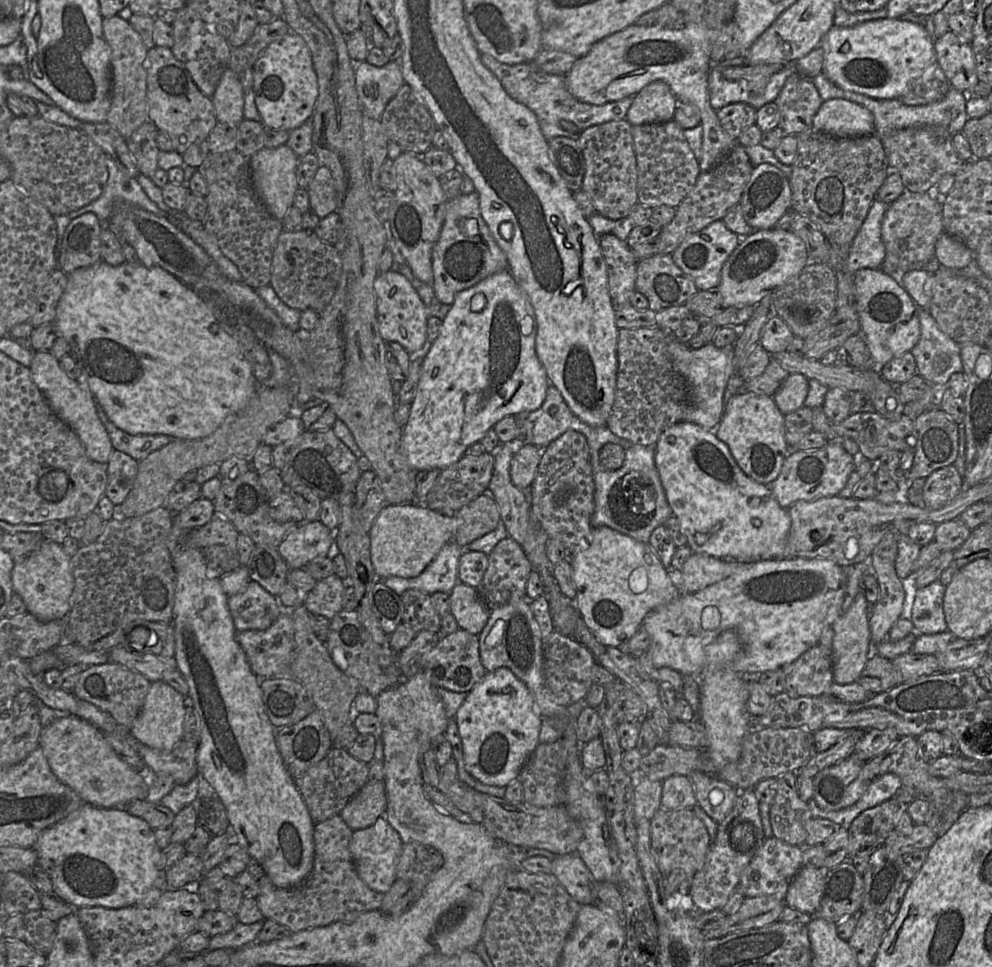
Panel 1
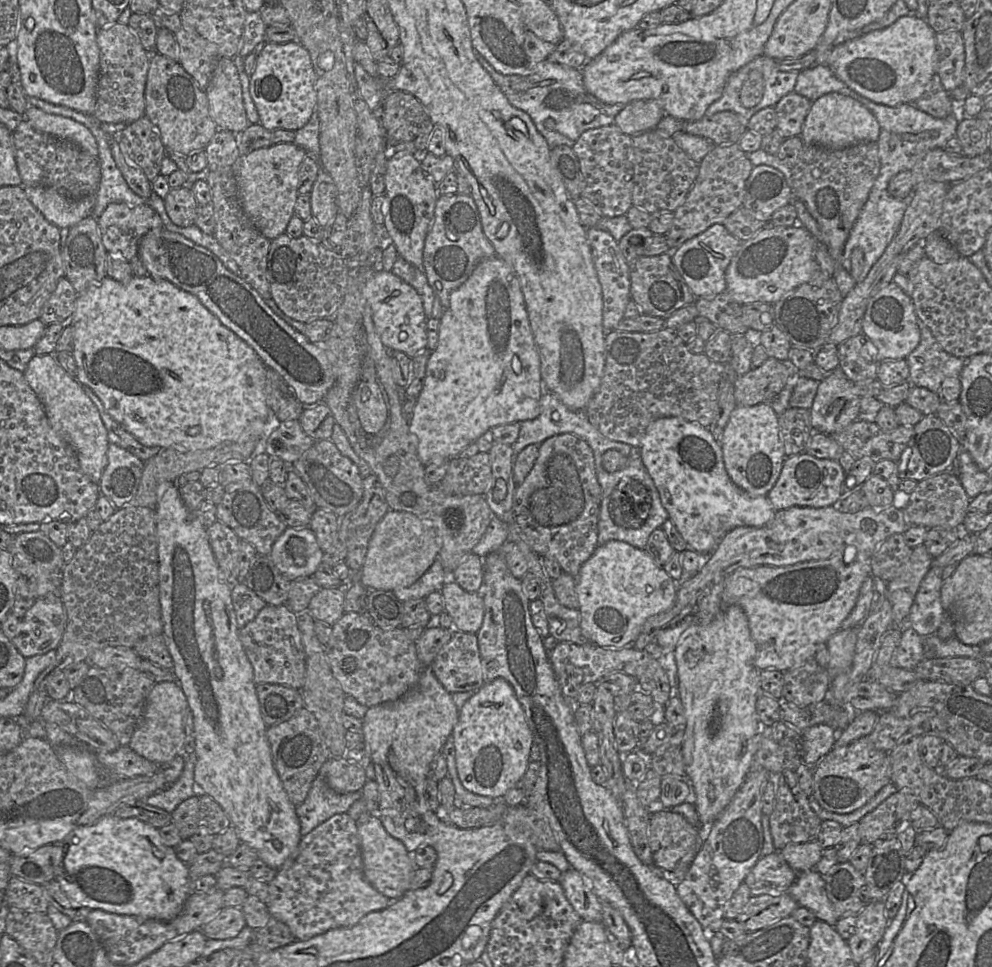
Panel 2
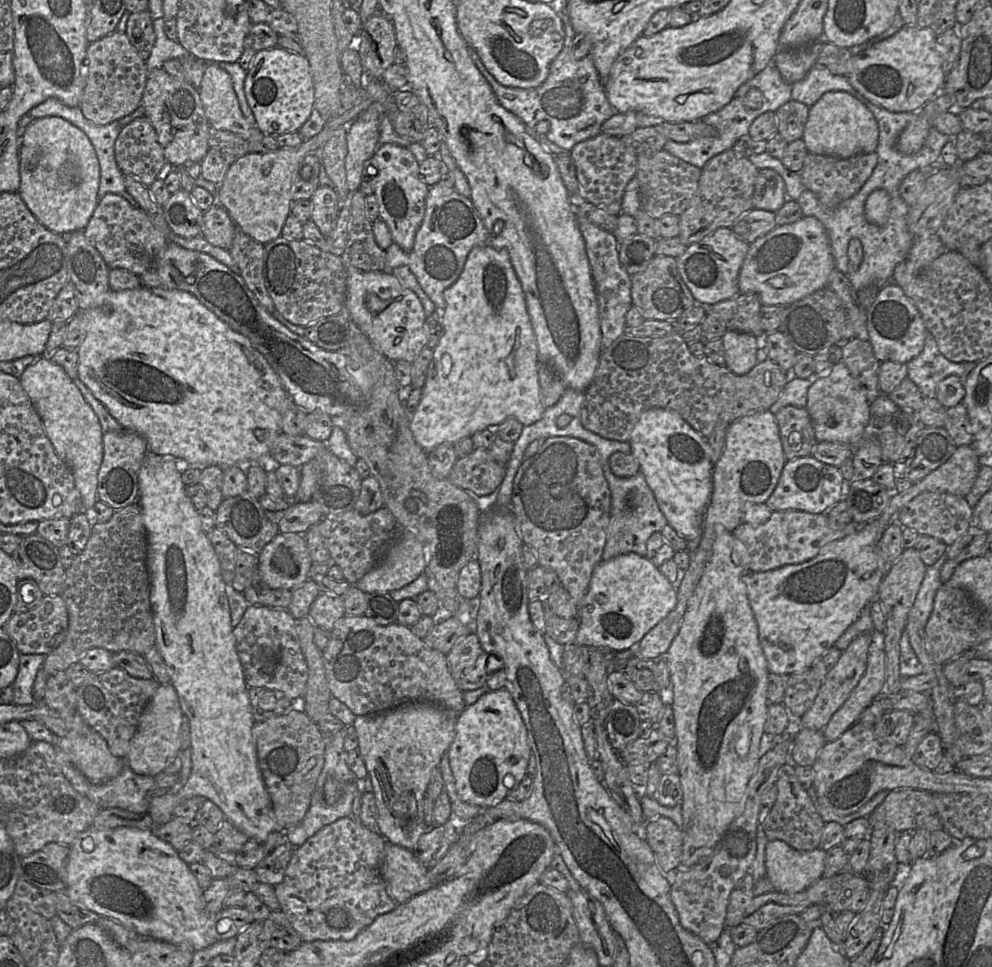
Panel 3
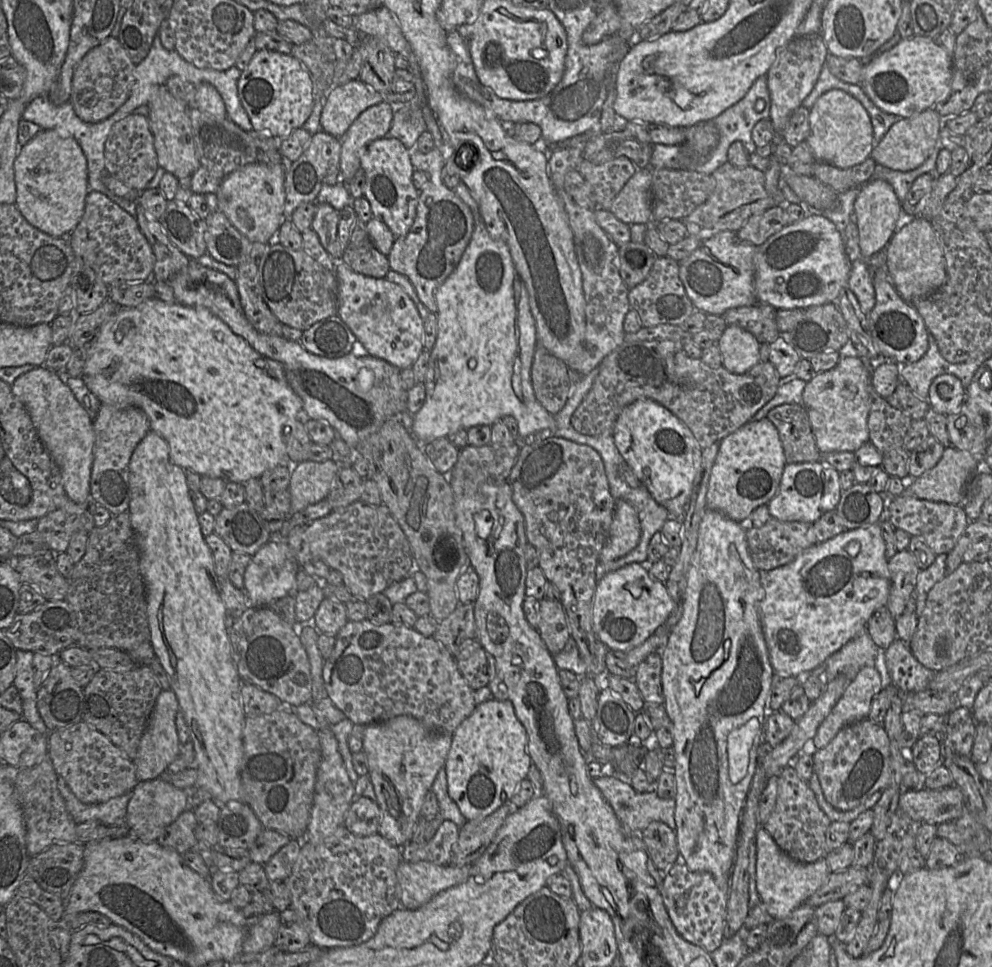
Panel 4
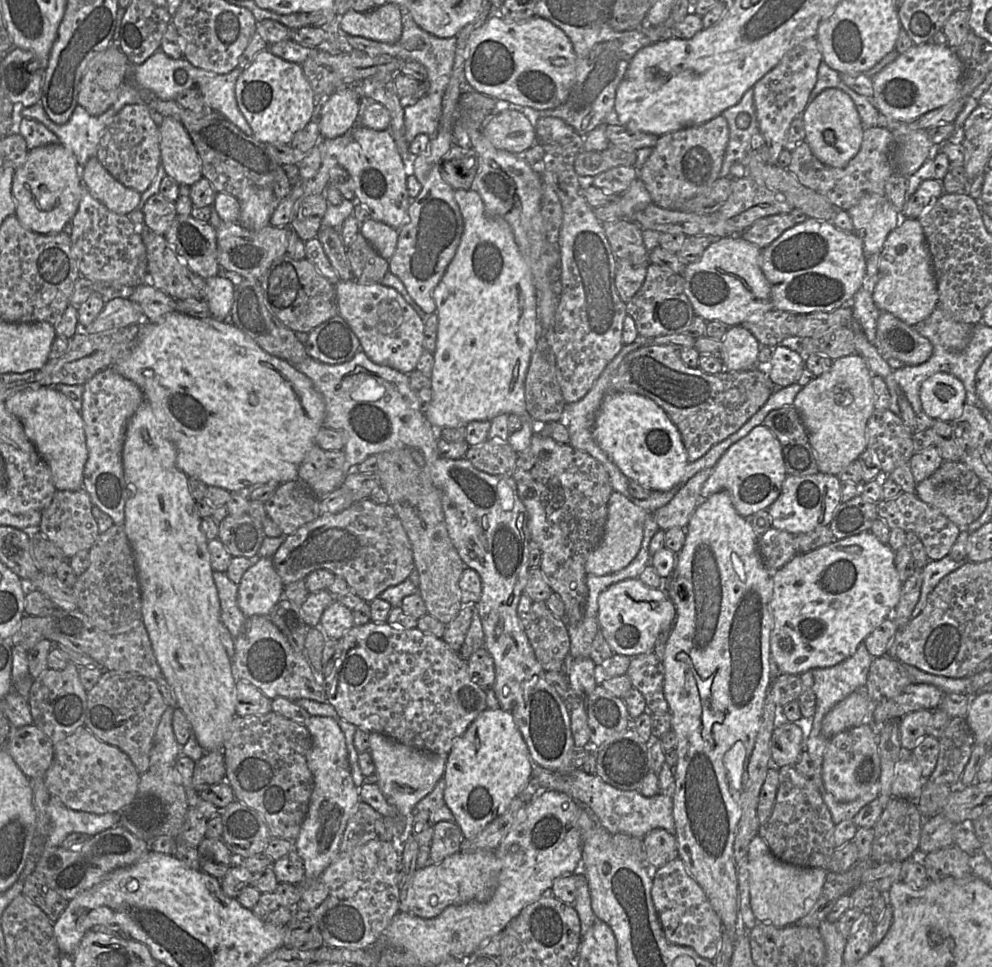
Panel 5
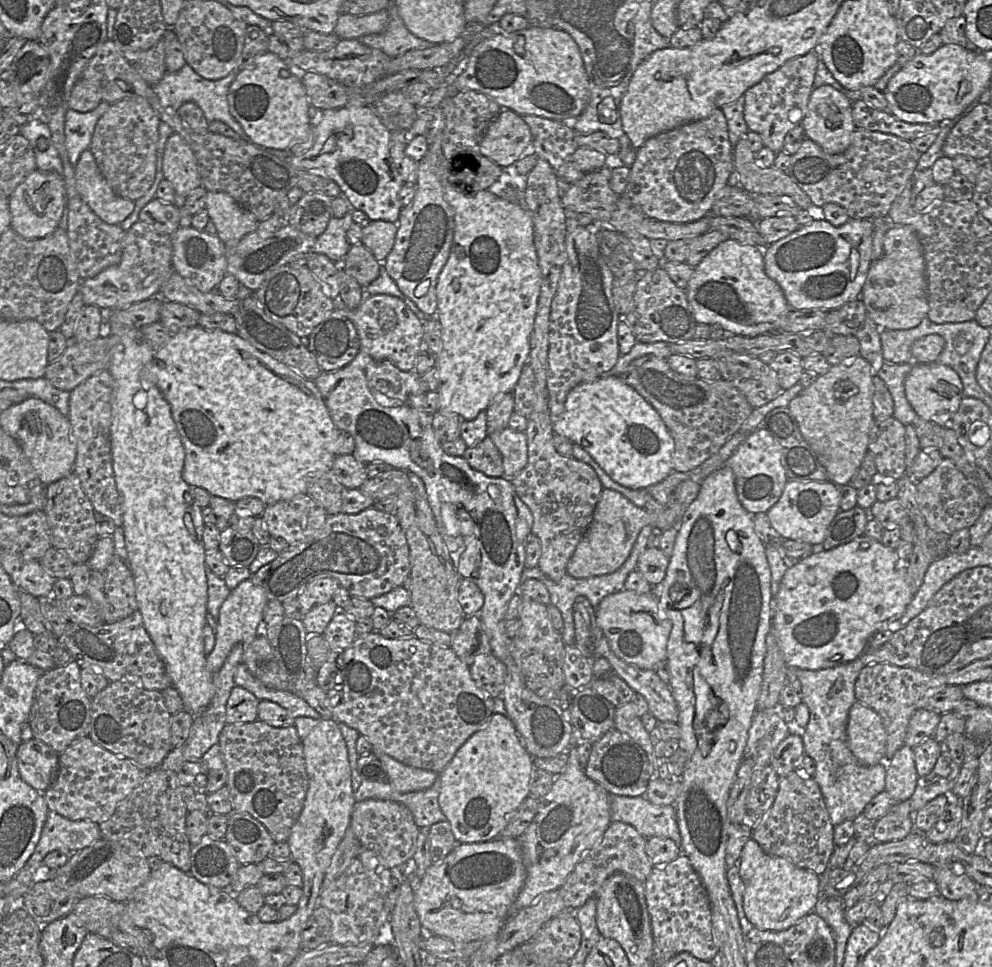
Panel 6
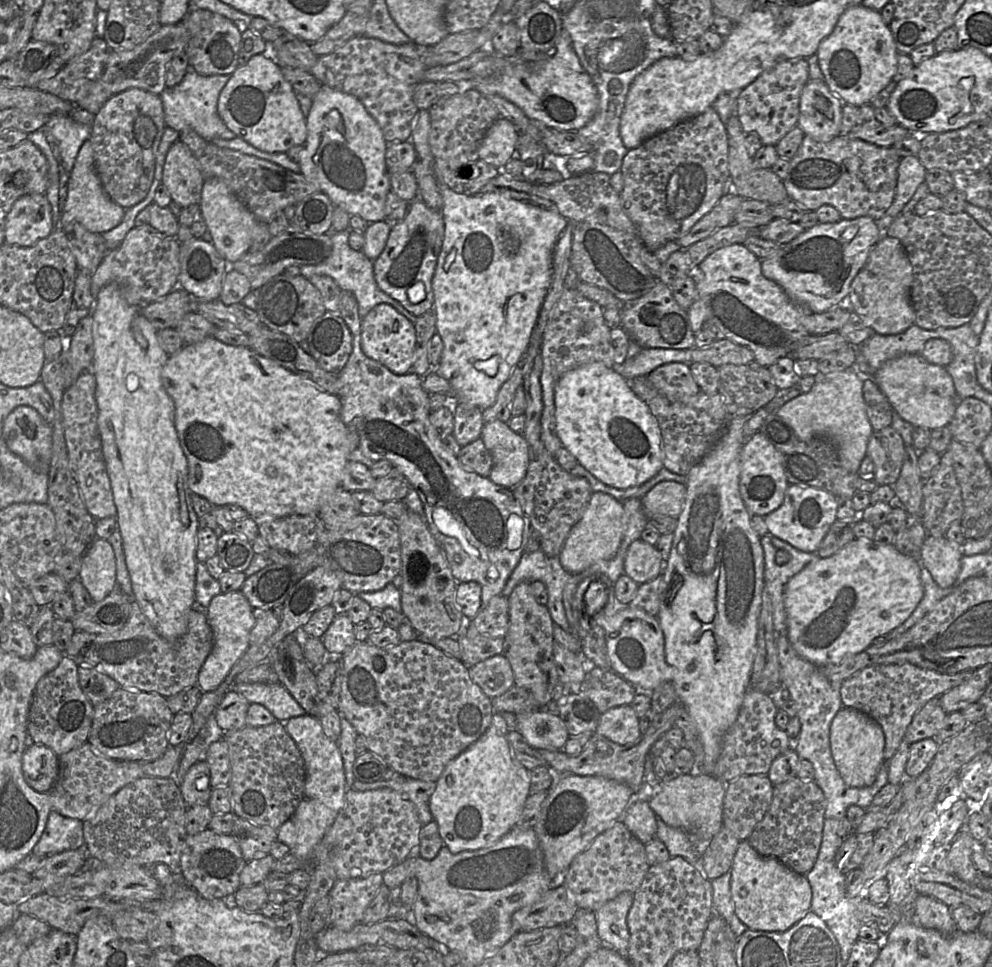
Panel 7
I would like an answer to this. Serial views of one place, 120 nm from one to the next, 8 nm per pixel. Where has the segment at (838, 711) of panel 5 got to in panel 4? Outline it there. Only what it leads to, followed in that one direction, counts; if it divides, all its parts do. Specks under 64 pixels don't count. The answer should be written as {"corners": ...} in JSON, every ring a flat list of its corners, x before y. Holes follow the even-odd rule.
{"corners":[[862,667,819,726,810,747,819,750,825,747,842,728,867,719,872,701,881,690,882,679,878,670,875,667]]}

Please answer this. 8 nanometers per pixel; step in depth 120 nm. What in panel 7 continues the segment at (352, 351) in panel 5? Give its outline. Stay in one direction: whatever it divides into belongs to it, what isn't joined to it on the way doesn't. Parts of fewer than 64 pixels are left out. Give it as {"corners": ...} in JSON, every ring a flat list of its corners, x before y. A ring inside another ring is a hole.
{"corners":[[326,311,324,315,314,322,306,340,310,348,309,354,320,368,328,373,338,376,347,363,353,348,351,332,341,318,340,312]]}

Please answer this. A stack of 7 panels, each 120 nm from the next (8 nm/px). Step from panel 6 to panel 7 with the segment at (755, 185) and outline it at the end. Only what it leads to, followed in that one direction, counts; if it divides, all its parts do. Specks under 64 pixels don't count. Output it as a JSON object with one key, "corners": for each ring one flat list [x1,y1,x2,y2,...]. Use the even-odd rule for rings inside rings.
{"corners":[[736,115,725,124,728,137,728,167,734,193,744,199,753,199,769,205,789,199,784,180,771,169,757,166,746,148,746,134]]}

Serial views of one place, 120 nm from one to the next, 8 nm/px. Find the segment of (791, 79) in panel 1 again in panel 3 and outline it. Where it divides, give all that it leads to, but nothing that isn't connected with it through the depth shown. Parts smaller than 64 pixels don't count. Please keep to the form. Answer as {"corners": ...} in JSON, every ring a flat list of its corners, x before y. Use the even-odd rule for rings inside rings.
{"corners":[[791,99,775,112,777,132,787,143,802,139,809,108,803,103]]}

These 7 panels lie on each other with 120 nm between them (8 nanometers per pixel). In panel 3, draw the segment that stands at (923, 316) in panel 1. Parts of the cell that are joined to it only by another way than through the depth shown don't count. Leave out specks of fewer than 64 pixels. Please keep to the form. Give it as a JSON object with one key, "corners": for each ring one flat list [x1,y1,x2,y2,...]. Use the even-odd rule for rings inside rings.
{"corners":[[926,329,922,352,907,363,907,378,916,384,924,397,935,397,937,385,943,379,954,375,963,380,976,363,949,361,941,354,935,338]]}

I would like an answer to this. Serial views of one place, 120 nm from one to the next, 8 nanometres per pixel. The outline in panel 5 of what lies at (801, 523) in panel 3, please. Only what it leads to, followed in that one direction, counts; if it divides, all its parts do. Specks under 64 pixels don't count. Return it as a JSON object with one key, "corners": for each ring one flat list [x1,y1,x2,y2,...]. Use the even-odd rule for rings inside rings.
{"corners":[[770,527,757,540,757,547,765,566,772,572,782,568,796,555,795,535]]}

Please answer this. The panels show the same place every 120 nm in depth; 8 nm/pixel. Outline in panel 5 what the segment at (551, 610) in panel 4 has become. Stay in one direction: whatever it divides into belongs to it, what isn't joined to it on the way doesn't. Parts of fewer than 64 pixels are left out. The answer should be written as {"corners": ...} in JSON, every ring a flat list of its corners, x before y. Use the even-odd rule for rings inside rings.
{"corners":[[545,601,533,602,526,634,546,672,563,670,565,658,570,652,568,627,564,620,554,616]]}

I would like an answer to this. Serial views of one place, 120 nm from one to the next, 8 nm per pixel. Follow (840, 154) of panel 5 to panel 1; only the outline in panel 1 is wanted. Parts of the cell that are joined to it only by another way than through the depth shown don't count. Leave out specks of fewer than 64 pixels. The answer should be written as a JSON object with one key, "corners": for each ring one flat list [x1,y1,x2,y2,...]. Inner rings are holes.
{"corners":[[839,98,821,104,813,118,812,129,838,138,875,134,873,115,865,107]]}

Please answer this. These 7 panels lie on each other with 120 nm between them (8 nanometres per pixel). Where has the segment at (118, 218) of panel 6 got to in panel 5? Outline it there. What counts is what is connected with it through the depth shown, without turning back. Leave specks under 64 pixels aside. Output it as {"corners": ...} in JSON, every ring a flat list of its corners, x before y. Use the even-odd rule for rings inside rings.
{"corners":[[91,157,81,170,82,185,107,209,128,215,139,204,141,193,118,182,102,166,97,157]]}

